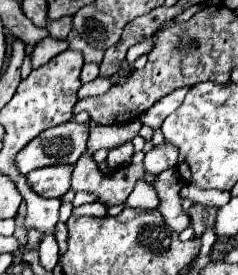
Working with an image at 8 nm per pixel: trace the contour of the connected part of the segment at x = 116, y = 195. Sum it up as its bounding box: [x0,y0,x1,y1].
[72,152,154,206]

